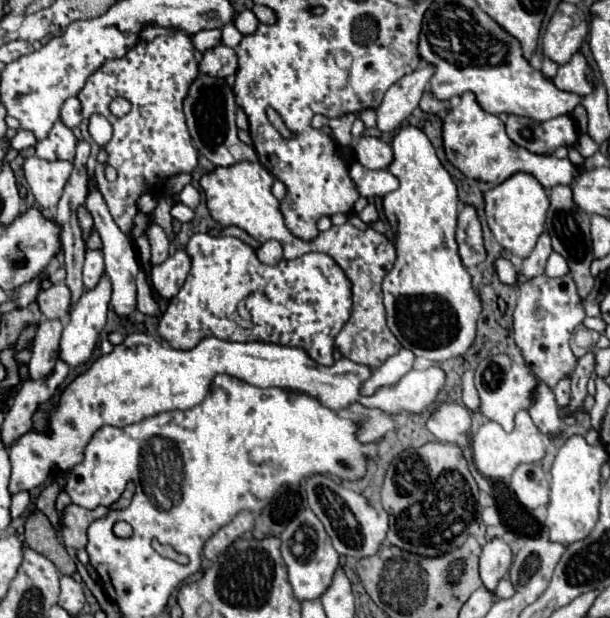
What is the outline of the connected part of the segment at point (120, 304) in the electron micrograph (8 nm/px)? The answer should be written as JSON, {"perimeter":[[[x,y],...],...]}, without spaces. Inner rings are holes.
{"perimeter":[[[90,178],[90,192],[88,198],[84,202],[84,208],[90,212],[92,220],[94,220],[94,228],[102,238],[102,252],[104,252],[104,262],[106,262],[106,274],[112,280],[112,306],[116,310],[116,314],[126,316],[136,308],[136,276],[138,276],[138,260],[136,260],[136,252],[134,252],[134,244],[130,242],[130,238],[114,224],[110,210],[106,208],[106,202],[102,198],[102,194],[98,192],[98,184],[94,178]]]}

